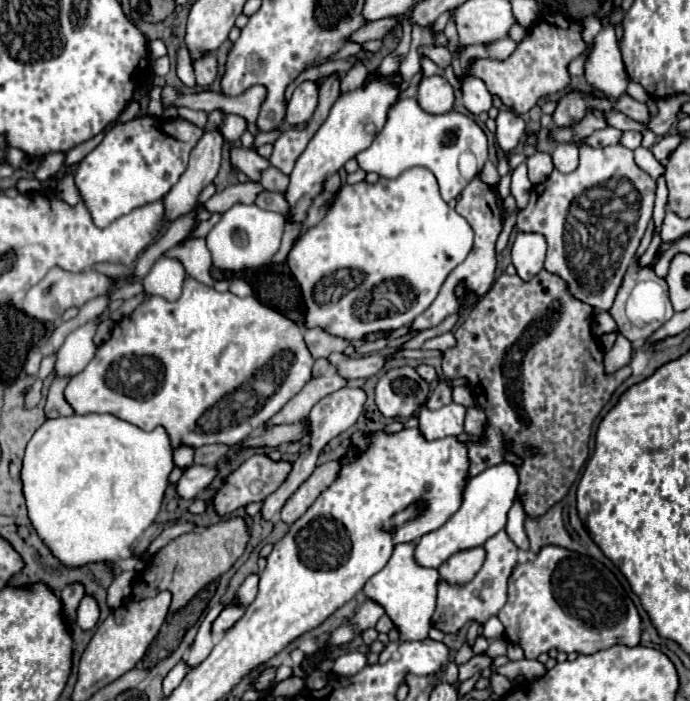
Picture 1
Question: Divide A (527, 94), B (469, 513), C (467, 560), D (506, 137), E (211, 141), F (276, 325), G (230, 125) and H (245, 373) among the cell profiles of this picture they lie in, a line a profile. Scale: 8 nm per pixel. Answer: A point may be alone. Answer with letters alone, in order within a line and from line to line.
A
B
C
D
E
F H
G

